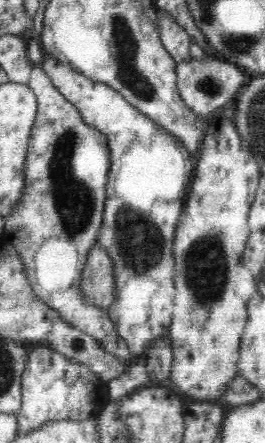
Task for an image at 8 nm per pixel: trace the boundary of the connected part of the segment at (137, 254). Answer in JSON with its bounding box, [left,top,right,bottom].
[41,53,195,358]

